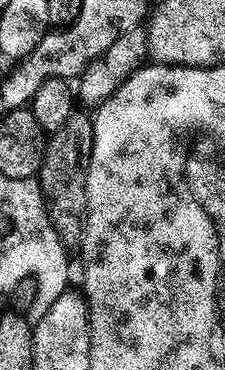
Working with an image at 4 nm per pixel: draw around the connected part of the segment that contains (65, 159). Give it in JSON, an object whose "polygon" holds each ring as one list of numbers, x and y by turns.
{"polygon":[[76,111,69,120,47,137,43,166,39,168,39,190,47,205,47,214,64,246,78,246,83,237,87,215,87,168,93,151,93,117,90,112]]}

